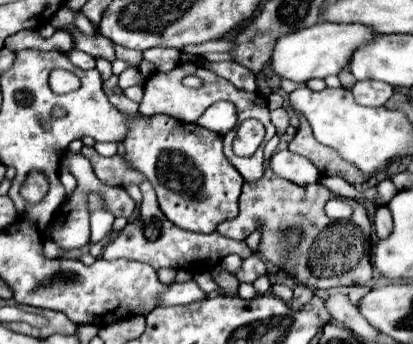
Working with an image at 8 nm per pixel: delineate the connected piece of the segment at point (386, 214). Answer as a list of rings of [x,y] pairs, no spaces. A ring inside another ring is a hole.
[[[378,206],[376,214],[374,214],[374,230],[376,230],[378,238],[384,238],[392,232],[392,214],[390,214],[388,206]]]

